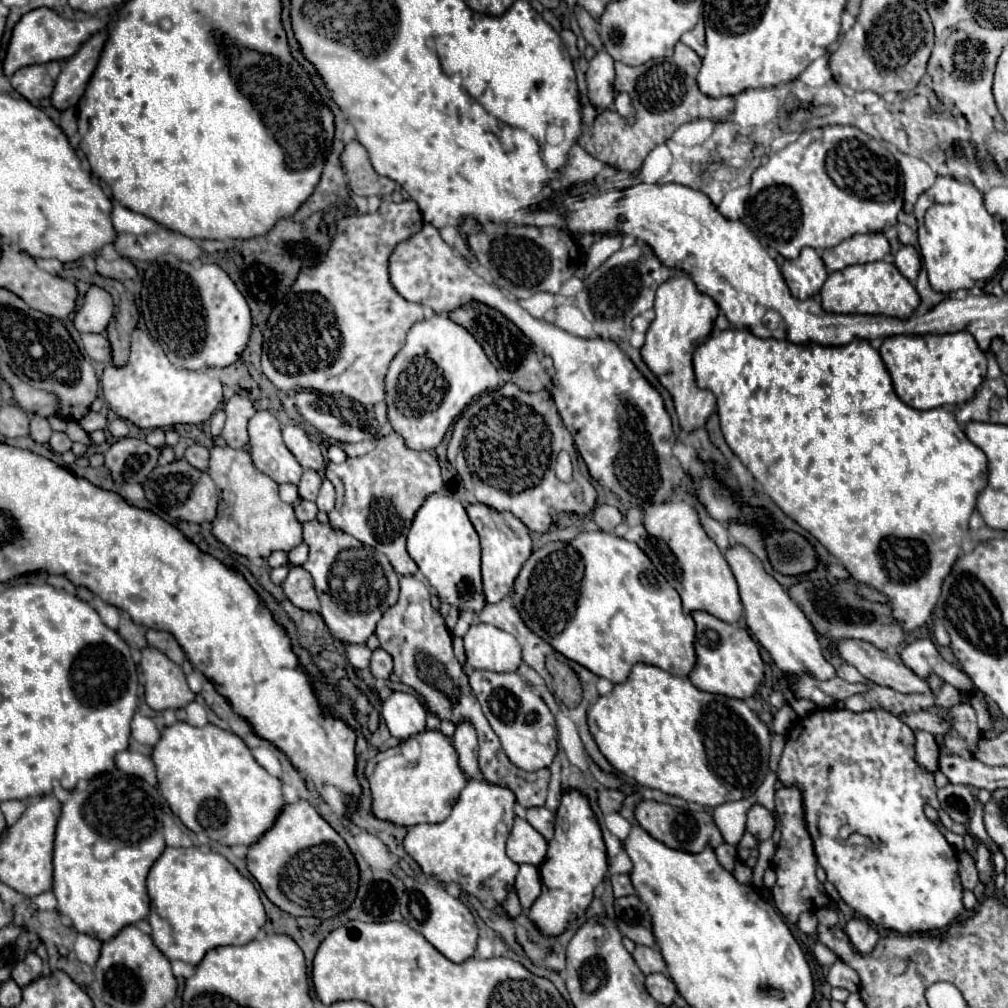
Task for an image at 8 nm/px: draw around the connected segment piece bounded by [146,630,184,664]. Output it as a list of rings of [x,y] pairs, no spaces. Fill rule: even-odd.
[[[148,630],[146,632],[148,644],[158,648],[160,652],[164,652],[170,660],[182,664],[184,662],[184,650],[180,648],[180,644],[176,642],[176,638],[170,632],[162,632],[162,630]]]

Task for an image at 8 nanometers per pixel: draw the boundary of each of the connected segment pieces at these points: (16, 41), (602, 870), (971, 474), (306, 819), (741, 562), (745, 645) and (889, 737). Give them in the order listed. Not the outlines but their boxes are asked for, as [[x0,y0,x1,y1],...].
[[2,8,112,76],[526,792,608,936],[694,328,988,634],[246,800,358,918],[724,544,836,680],[690,612,764,698],[778,708,966,934]]

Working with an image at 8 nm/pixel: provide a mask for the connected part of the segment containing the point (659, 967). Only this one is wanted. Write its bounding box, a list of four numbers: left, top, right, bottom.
[632,946,666,974]

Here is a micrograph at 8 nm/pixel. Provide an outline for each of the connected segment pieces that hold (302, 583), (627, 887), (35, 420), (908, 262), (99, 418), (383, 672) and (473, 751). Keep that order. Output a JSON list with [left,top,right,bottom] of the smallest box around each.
[[282,566,320,612],[610,874,634,898],[30,416,52,444],[896,246,922,282],[78,410,106,434],[370,648,392,680],[452,722,480,778]]

